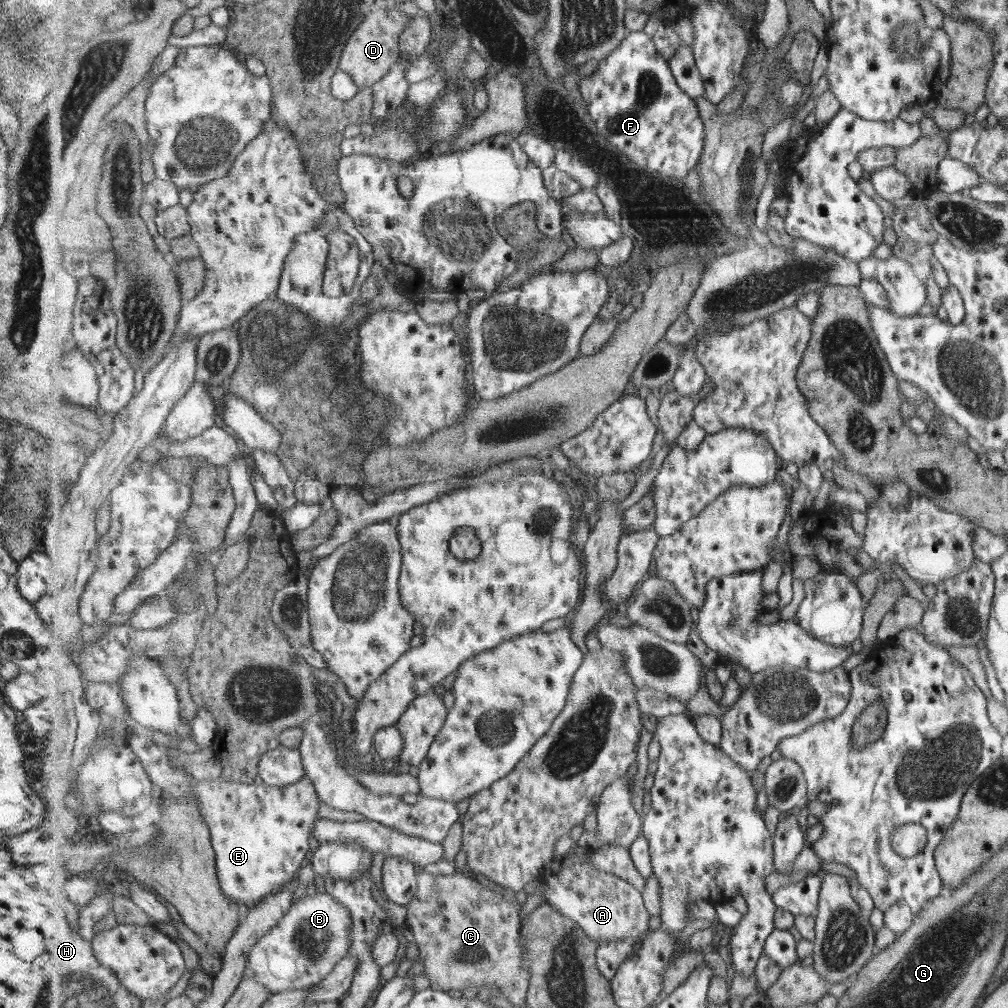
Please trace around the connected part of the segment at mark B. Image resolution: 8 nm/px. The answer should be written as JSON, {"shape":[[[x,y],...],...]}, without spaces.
{"shape":[[[324,891],[301,897],[279,921],[279,925],[271,928],[267,937],[251,949],[242,980],[255,977],[268,985],[272,994],[315,987],[350,954],[351,927],[353,918],[350,908],[338,901],[335,895]]]}

